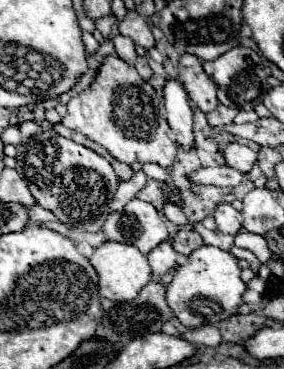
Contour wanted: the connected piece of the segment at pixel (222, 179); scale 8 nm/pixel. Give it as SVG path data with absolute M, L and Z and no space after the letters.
M224 165L216 167L200 167L198 171L186 175L194 185L216 185L216 187L234 187L242 181L242 173Z

